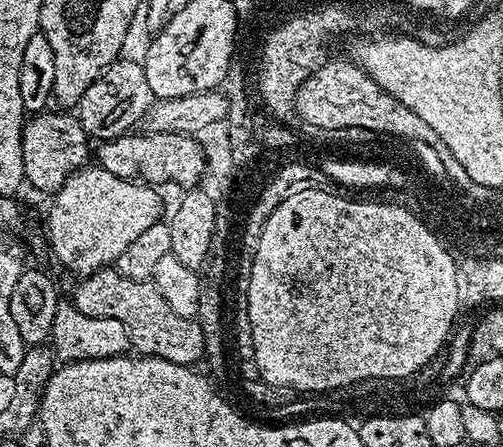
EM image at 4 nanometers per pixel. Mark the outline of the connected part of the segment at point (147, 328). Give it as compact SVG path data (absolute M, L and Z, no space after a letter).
M103 268L87 275L82 282L74 299L76 310L88 318L118 320L126 328L131 349L137 355L191 367L197 365L199 358L205 357L204 333L199 322L195 318L178 316L178 312L162 300L162 292L158 292L152 281L139 282L122 276L115 268Z

